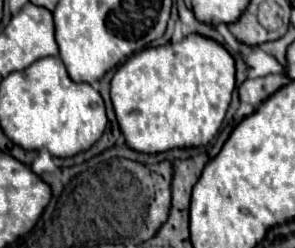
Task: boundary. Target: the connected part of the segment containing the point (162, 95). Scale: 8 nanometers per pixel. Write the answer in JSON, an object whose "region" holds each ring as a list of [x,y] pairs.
{"region":[[[192,33],[178,43],[150,47],[132,55],[118,67],[110,93],[116,117],[128,147],[144,153],[160,153],[174,147],[200,147],[206,145],[220,129],[226,109],[236,87],[236,61],[224,45],[214,39]]]}

